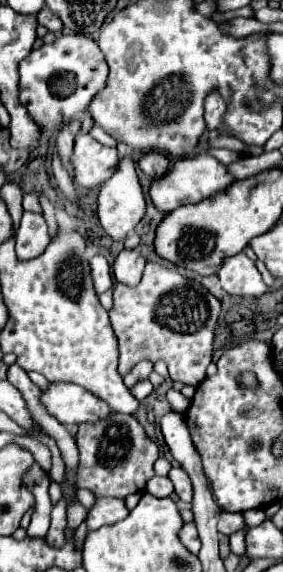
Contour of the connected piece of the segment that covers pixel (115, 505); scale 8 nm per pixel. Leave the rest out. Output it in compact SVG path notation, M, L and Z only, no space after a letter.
M101 498L95 502L95 506L87 514L87 528L99 530L101 526L111 526L123 518L127 518L129 510L121 500L115 498Z

